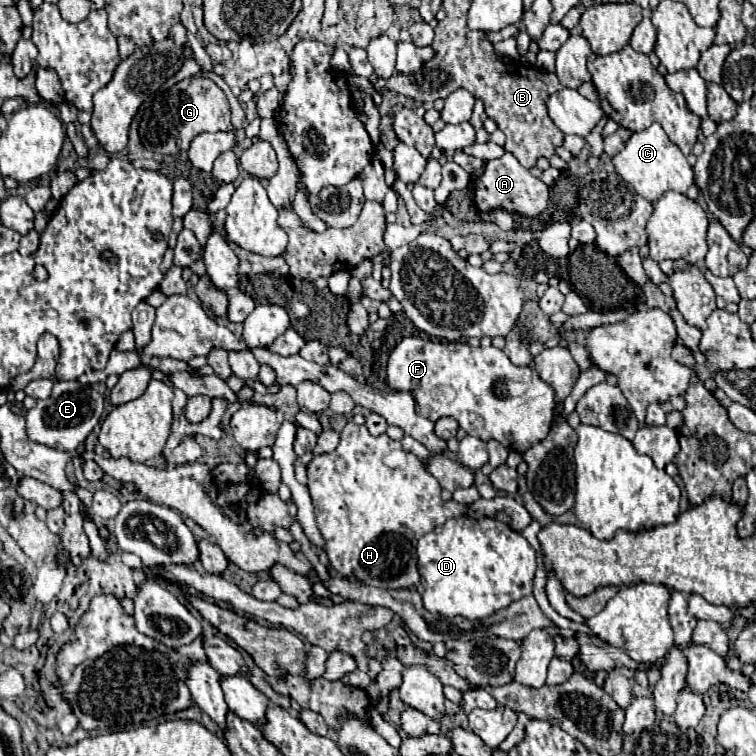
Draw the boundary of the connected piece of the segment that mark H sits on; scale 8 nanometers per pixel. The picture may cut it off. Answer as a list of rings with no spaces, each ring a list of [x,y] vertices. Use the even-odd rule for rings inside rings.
[[[349,422],[341,432],[339,446],[333,452],[319,454],[309,462],[307,486],[313,498],[317,526],[325,538],[325,552],[333,570],[337,570],[341,576],[355,576],[357,580],[377,588],[415,588],[419,582],[415,552],[417,540],[449,518],[467,514],[467,508],[453,500],[443,502],[439,482],[425,470],[423,462],[415,454],[405,452],[405,464],[389,466],[387,456],[393,450],[401,450],[397,440],[391,440],[387,434],[371,436],[365,426]]]

